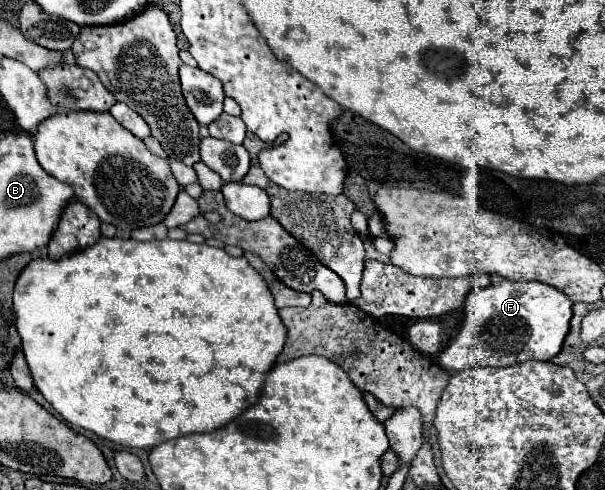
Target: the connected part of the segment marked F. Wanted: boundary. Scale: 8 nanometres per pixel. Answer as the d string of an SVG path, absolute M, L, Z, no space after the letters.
M502 280L488 288L468 292L468 318L456 340L440 354L440 366L448 370L464 370L464 366L512 366L530 358L550 360L564 342L572 318L572 300L544 282L512 282Z

